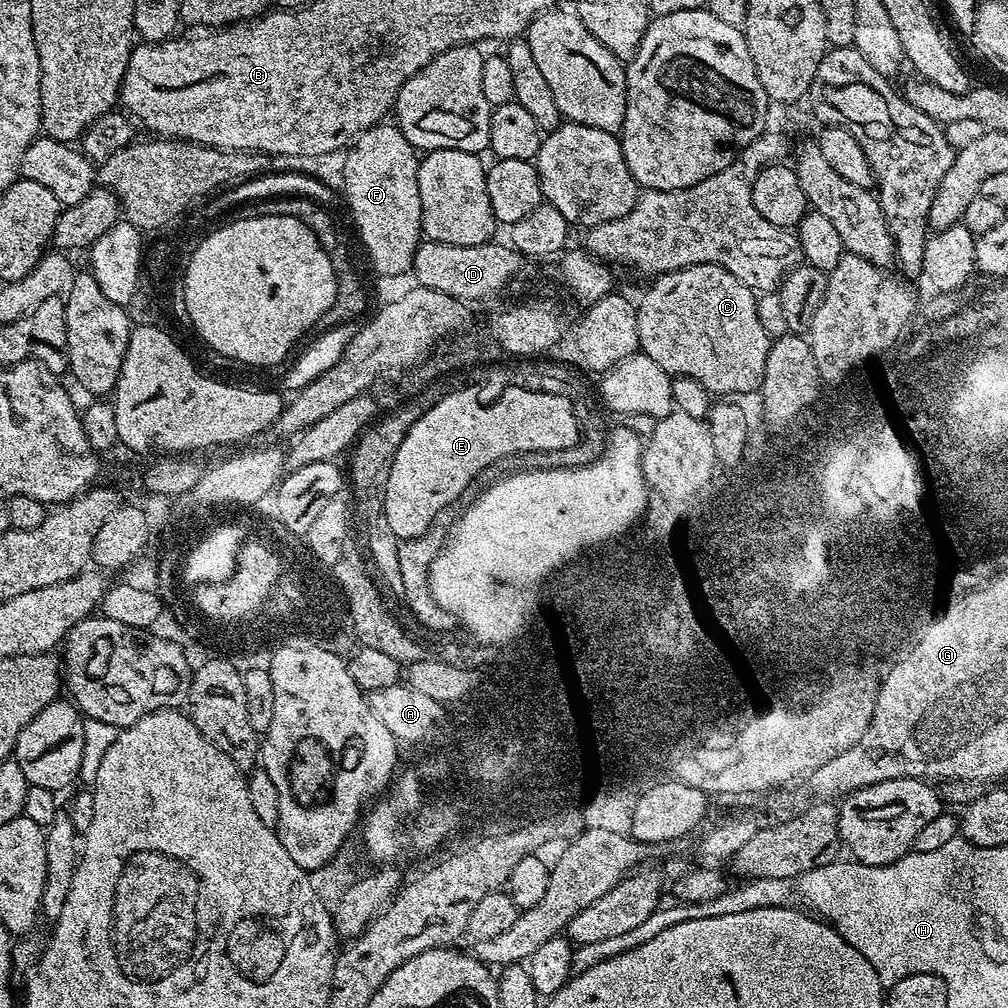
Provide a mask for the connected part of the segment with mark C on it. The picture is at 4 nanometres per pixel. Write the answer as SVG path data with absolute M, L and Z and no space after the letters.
M695 264L655 277L636 304L640 352L654 358L662 370L675 377L688 377L700 383L716 398L735 398L741 392L759 389L764 372L770 367L770 337L758 322L757 293L734 278L730 270L717 264Z

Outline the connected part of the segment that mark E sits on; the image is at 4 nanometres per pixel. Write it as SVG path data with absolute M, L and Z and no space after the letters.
M505 387L497 400L483 404L472 388L451 393L414 422L398 446L384 495L384 517L397 541L423 537L443 508L459 501L475 475L508 454L566 450L582 439L572 400L525 388Z

